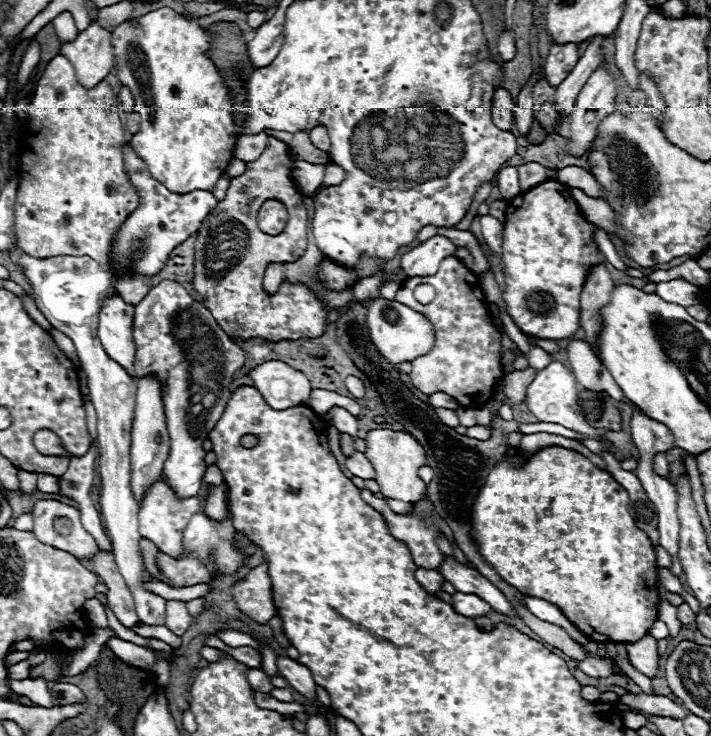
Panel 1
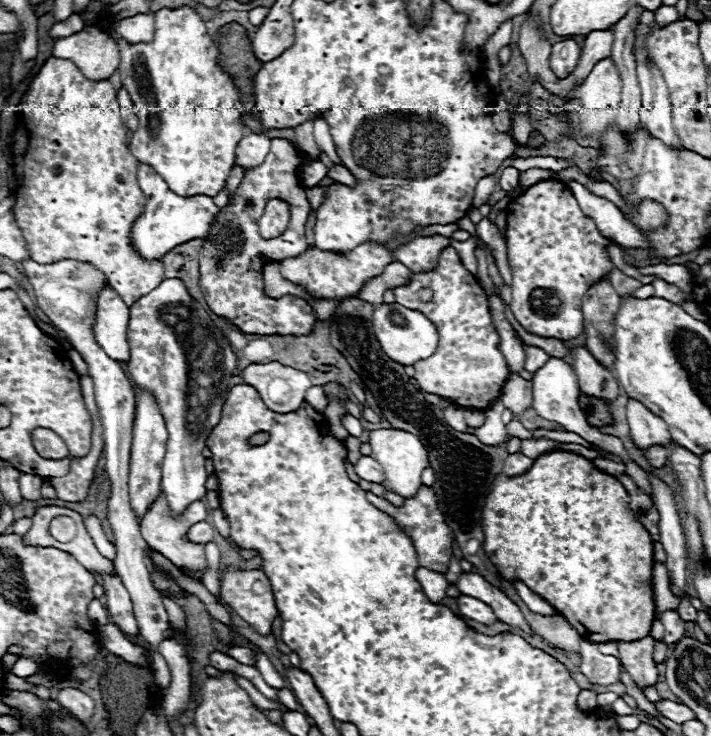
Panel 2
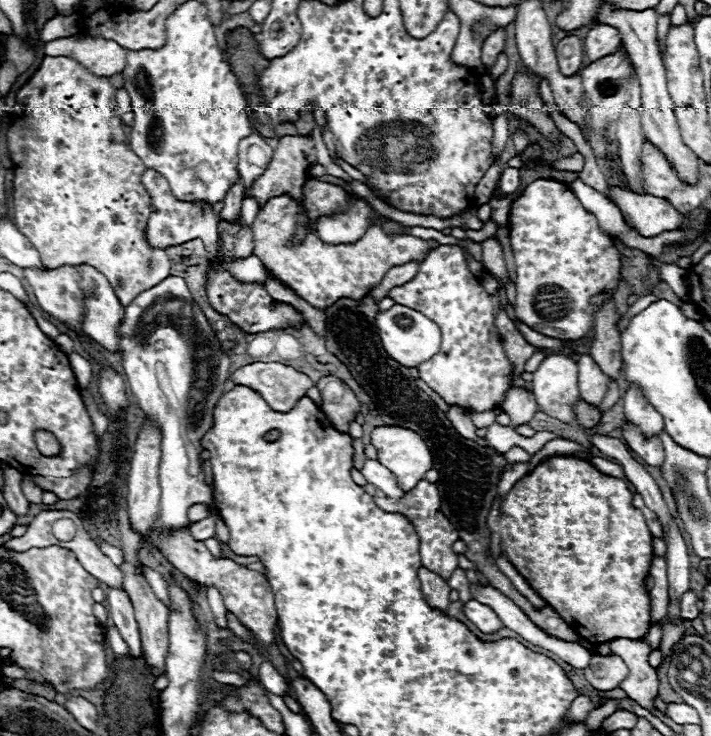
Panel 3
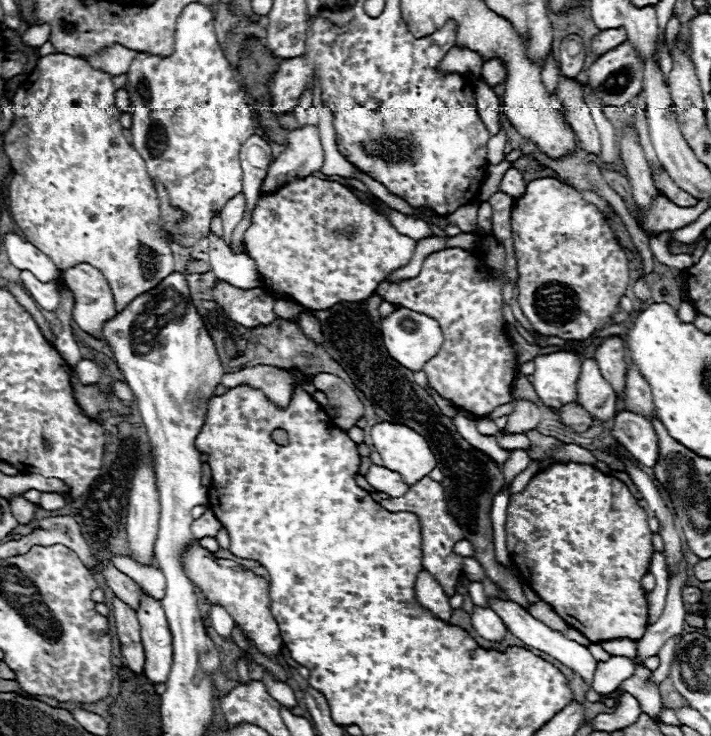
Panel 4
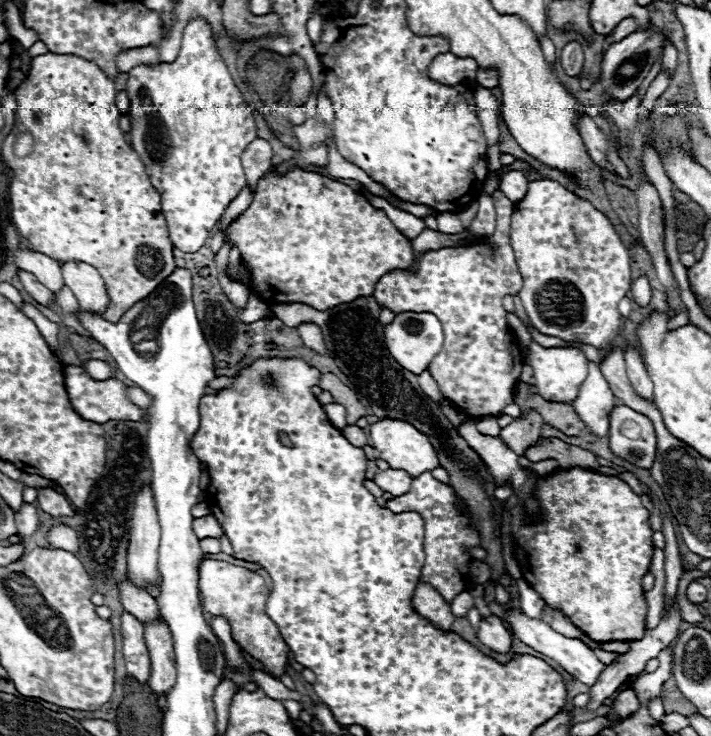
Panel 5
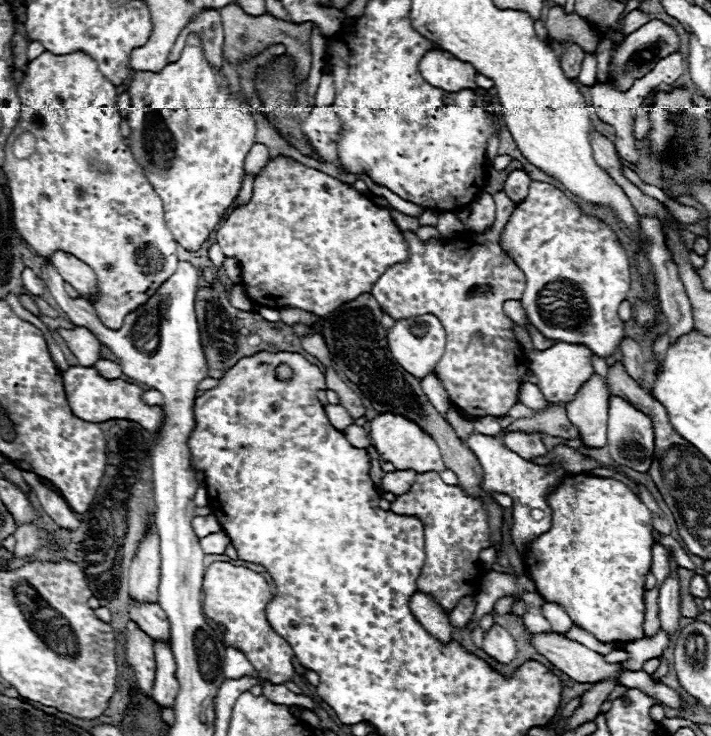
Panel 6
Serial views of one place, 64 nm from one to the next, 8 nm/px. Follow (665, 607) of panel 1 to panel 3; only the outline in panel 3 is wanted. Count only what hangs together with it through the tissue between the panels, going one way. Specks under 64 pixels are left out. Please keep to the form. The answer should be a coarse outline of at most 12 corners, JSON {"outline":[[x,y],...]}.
{"outline":[[664,622],[660,650],[670,654],[672,646],[684,636],[684,622]]}

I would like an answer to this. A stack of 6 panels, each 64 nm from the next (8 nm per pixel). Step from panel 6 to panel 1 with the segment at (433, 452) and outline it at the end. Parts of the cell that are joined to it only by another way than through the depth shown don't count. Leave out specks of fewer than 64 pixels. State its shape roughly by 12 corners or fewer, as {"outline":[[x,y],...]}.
{"outline":[[370,430],[364,452],[384,498],[418,502],[420,442]]}

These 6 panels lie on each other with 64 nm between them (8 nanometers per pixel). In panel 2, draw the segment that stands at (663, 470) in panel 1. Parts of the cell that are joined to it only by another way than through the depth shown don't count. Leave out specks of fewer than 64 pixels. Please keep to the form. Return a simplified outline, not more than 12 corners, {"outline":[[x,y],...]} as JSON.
{"outline":[[664,446],[648,448],[646,458],[654,468],[668,460]]}

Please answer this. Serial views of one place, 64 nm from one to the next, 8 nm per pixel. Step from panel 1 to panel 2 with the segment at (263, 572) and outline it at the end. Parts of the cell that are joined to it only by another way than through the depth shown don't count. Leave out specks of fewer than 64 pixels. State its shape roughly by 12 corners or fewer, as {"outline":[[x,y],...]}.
{"outline":[[262,570],[222,578],[222,596],[256,632],[278,616]]}

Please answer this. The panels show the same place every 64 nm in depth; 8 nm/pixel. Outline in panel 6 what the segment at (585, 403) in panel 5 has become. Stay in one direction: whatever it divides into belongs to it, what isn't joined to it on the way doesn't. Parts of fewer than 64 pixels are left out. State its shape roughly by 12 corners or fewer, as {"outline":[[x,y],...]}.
{"outline":[[596,372],[566,414],[588,446],[606,446],[608,384]]}

